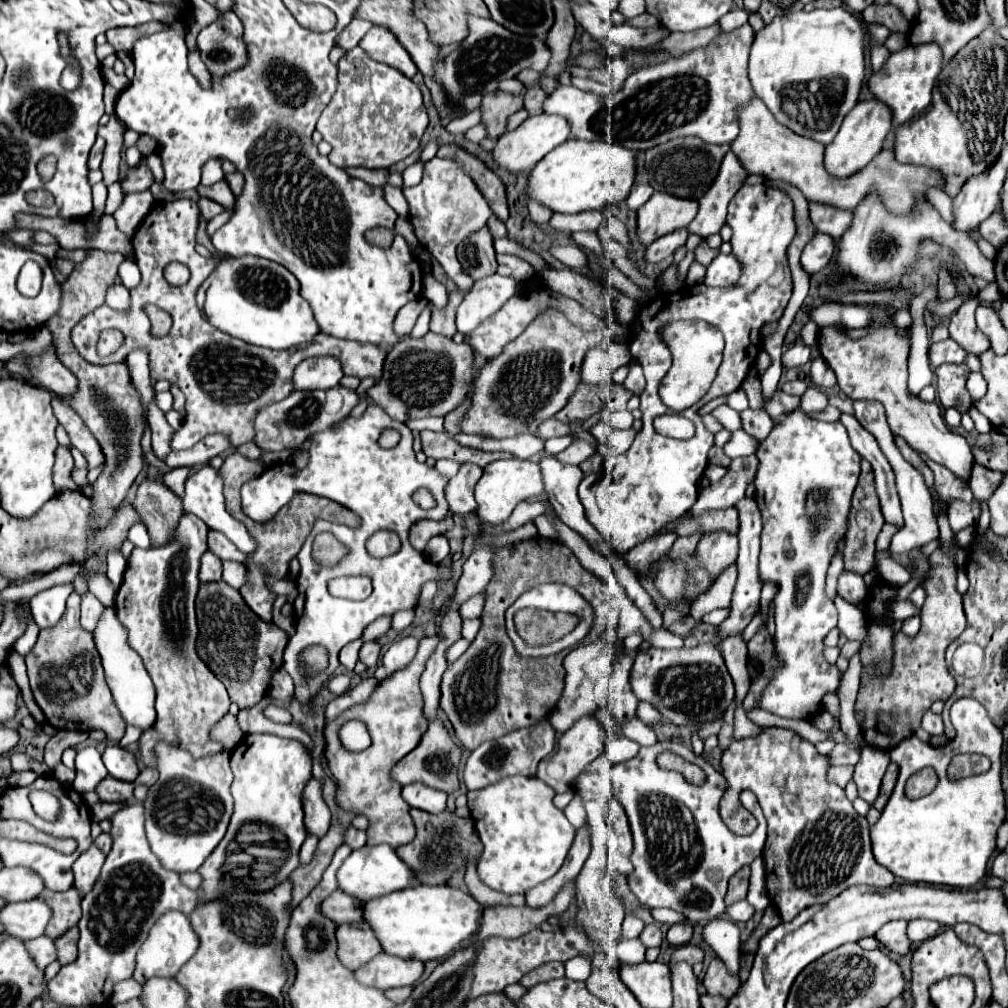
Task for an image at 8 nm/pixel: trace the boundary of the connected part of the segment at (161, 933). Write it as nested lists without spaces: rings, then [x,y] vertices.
[[[167,912],[159,918],[159,922],[155,922],[147,940],[139,948],[133,976],[139,984],[143,984],[147,978],[153,978],[153,976],[173,978],[179,972],[179,968],[197,952],[197,948],[199,948],[199,938],[191,928],[189,918],[181,912]]]

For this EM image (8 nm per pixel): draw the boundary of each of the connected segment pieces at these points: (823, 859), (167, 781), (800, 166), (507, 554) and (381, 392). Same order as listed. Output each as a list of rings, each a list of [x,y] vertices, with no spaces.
[[[763,728],[757,738],[731,742],[721,754],[721,774],[727,778],[727,790],[719,802],[719,814],[723,822],[729,824],[733,818],[729,814],[729,802],[739,802],[739,792],[743,790],[751,790],[759,798],[769,824],[767,842],[763,848],[767,894],[785,922],[793,920],[807,906],[829,902],[851,886],[863,884],[873,888],[887,888],[895,884],[895,876],[873,858],[869,824],[865,816],[859,816],[853,810],[843,788],[827,780],[827,770],[829,756],[821,756],[815,746],[811,746],[811,742],[787,728]]]
[[[157,742],[155,758],[157,758],[159,780],[153,786],[149,786],[147,796],[143,800],[145,828],[147,828],[147,840],[149,840],[151,852],[159,858],[165,870],[179,872],[179,874],[195,872],[225,836],[225,830],[233,814],[233,798],[229,792],[229,786],[233,782],[233,772],[229,766],[229,752],[221,750],[221,754],[215,754],[215,756],[191,758],[187,750],[181,750],[177,746],[167,746],[167,742]]]
[[[753,98],[751,102],[743,104],[737,112],[737,118],[739,118],[739,136],[735,138],[735,142],[731,142],[731,150],[737,154],[741,164],[751,174],[761,174],[765,178],[781,180],[785,184],[799,188],[809,202],[823,202],[839,206],[843,210],[853,210],[869,194],[869,190],[877,188],[887,210],[891,210],[893,214],[903,214],[909,212],[911,206],[915,204],[915,190],[925,192],[927,186],[937,188],[943,186],[943,180],[937,172],[921,166],[899,164],[887,150],[877,154],[871,160],[871,164],[867,164],[861,172],[853,174],[851,178],[835,178],[827,174],[823,166],[823,144],[811,138],[803,138],[789,130],[787,126],[781,126],[759,98]]]
[[[531,538],[527,542],[515,542],[507,548],[497,550],[495,562],[493,562],[495,574],[491,578],[491,582],[487,584],[487,602],[483,608],[483,626],[477,634],[477,638],[473,640],[473,644],[469,646],[469,650],[459,656],[455,662],[451,662],[443,674],[441,680],[441,708],[445,710],[445,714],[449,716],[457,738],[461,740],[461,746],[467,750],[475,750],[475,746],[481,746],[487,740],[495,740],[507,732],[537,724],[545,714],[549,714],[557,700],[561,698],[563,692],[563,650],[557,656],[551,658],[541,658],[541,660],[533,660],[533,658],[521,658],[515,648],[511,638],[505,632],[505,610],[527,590],[545,584],[545,582],[563,582],[571,588],[575,588],[577,592],[581,592],[583,598],[587,598],[591,602],[591,606],[595,608],[595,626],[597,632],[605,632],[609,628],[613,628],[615,624],[609,620],[609,612],[603,604],[603,594],[601,594],[601,586],[603,586],[603,578],[601,576],[593,576],[591,572],[587,572],[585,568],[581,568],[579,560],[575,558],[575,554],[553,540],[547,538]]]
[[[433,332],[423,338],[403,336],[387,352],[383,374],[367,394],[399,422],[423,416],[445,416],[467,400],[473,376],[475,360],[469,344],[455,344],[451,338]]]

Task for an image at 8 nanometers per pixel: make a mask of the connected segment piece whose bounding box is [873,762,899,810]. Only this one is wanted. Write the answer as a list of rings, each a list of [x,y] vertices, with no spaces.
[[[891,762],[891,764],[889,764],[889,768],[887,768],[887,772],[885,772],[883,784],[881,784],[881,794],[879,794],[879,798],[875,800],[875,804],[873,804],[877,810],[883,810],[883,808],[885,808],[885,804],[887,804],[887,800],[889,800],[889,796],[891,796],[893,788],[895,788],[897,776],[899,776],[899,766]]]

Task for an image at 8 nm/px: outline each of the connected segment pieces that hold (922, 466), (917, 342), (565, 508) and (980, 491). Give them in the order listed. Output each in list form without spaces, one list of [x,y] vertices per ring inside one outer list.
[[[895,436],[895,444],[897,444],[897,448],[901,450],[903,458],[905,458],[907,462],[911,462],[911,466],[915,466],[915,468],[923,474],[927,488],[933,488],[933,472],[931,472],[931,470],[927,468],[927,464],[919,458],[919,454],[917,454],[915,450],[911,450],[911,446],[907,446],[907,442],[905,442],[903,438],[899,438],[899,436]]]
[[[925,288],[923,294],[919,294],[910,306],[910,314],[913,318],[911,326],[911,354],[909,354],[909,392],[919,394],[925,386],[931,384],[933,372],[929,368],[929,358],[927,358],[927,346],[929,346],[929,336],[927,336],[927,326],[925,326],[925,308],[927,300],[935,298],[933,288]]]
[[[545,456],[539,460],[545,492],[549,502],[557,510],[559,518],[573,530],[577,530],[589,546],[595,546],[601,540],[601,534],[585,518],[585,508],[577,496],[577,486],[583,480],[579,466],[561,464],[555,456]]]
[[[975,464],[969,478],[969,488],[977,500],[989,500],[1001,480],[1003,480],[1003,472],[993,472]]]

